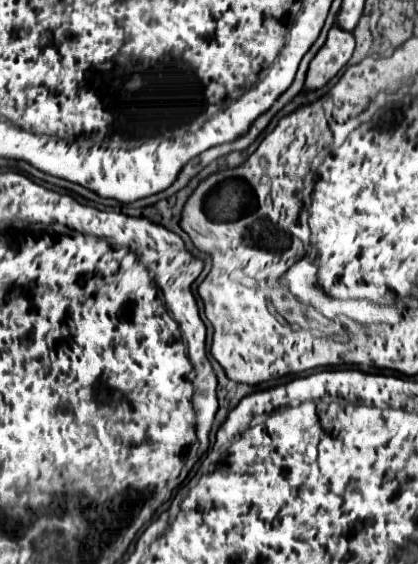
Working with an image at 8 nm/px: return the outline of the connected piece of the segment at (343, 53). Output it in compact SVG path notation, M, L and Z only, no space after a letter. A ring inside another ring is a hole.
M333 26L329 30L327 42L321 46L321 50L309 64L305 88L315 90L325 86L349 62L353 48L355 48L353 34L347 34L347 30L339 30L339 26Z

